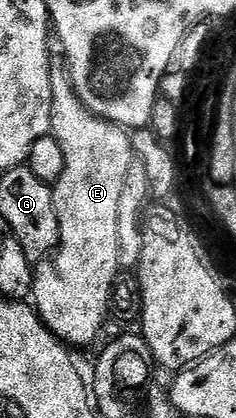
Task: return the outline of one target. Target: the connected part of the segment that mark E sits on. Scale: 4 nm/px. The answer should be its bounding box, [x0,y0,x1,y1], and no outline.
[32,81,136,347]

